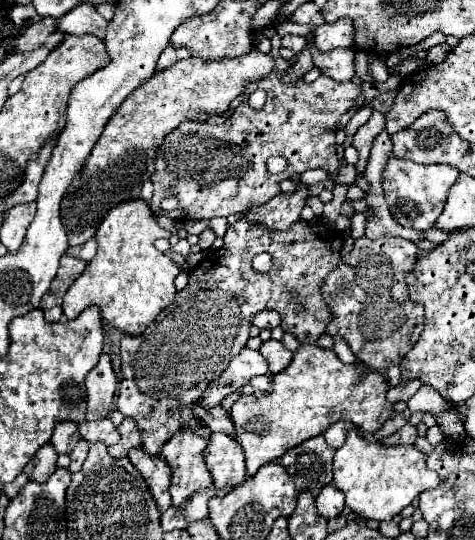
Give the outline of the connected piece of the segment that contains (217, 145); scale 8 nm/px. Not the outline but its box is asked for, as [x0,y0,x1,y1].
[151,34,361,220]

